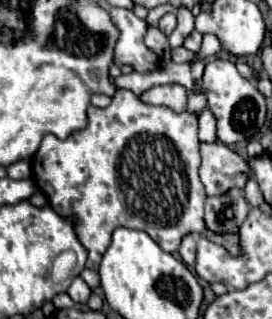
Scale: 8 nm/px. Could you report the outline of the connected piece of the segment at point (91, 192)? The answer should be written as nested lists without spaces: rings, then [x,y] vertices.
[[[118,89],[116,95],[112,97],[112,103],[106,109],[98,109],[94,105],[88,107],[88,125],[80,131],[74,131],[68,139],[58,139],[54,135],[46,135],[40,143],[40,149],[36,151],[36,155],[32,157],[32,179],[38,185],[38,189],[48,197],[52,209],[56,213],[72,213],[78,223],[76,223],[76,233],[82,241],[82,245],[88,249],[88,261],[86,267],[88,269],[98,269],[100,267],[100,259],[104,255],[104,251],[110,245],[110,235],[114,233],[116,227],[130,227],[130,229],[138,229],[138,231],[146,231],[166,253],[174,253],[180,247],[180,241],[184,235],[188,233],[202,233],[204,227],[204,187],[198,179],[198,167],[200,167],[200,139],[198,139],[198,117],[184,111],[184,113],[174,113],[168,107],[154,107],[144,103],[138,95],[134,95],[132,91],[126,89]]]

